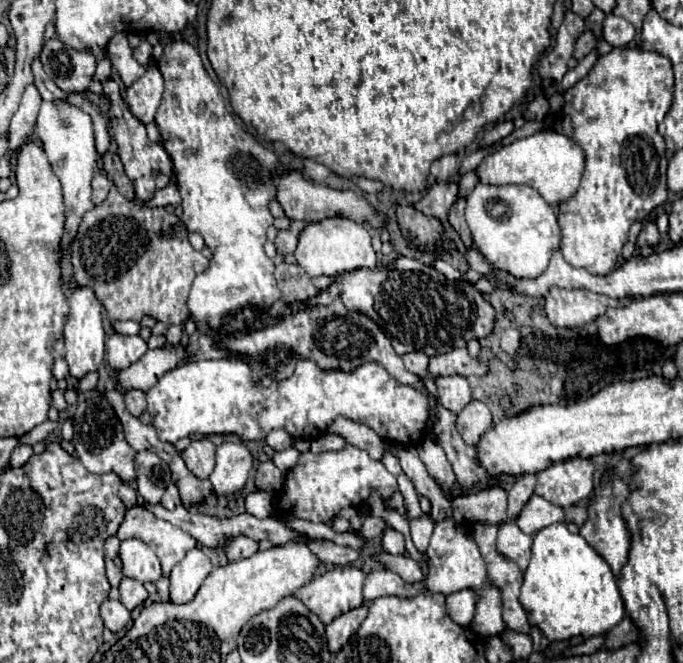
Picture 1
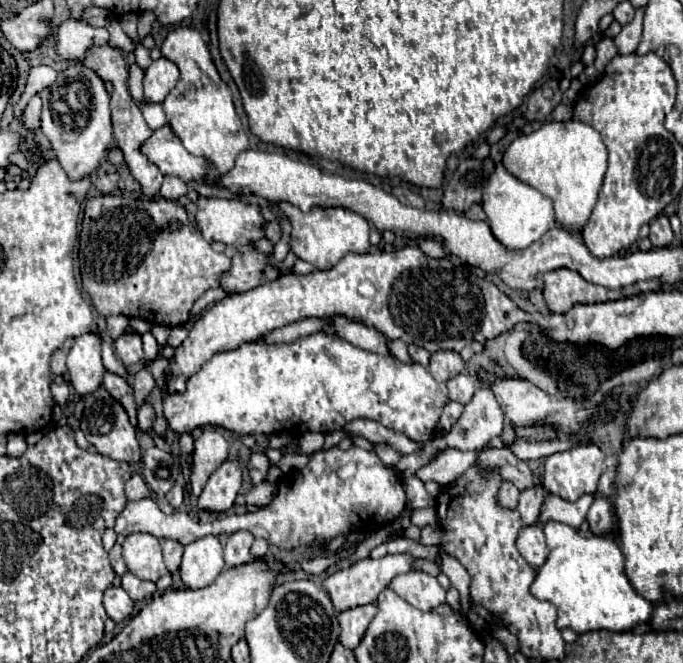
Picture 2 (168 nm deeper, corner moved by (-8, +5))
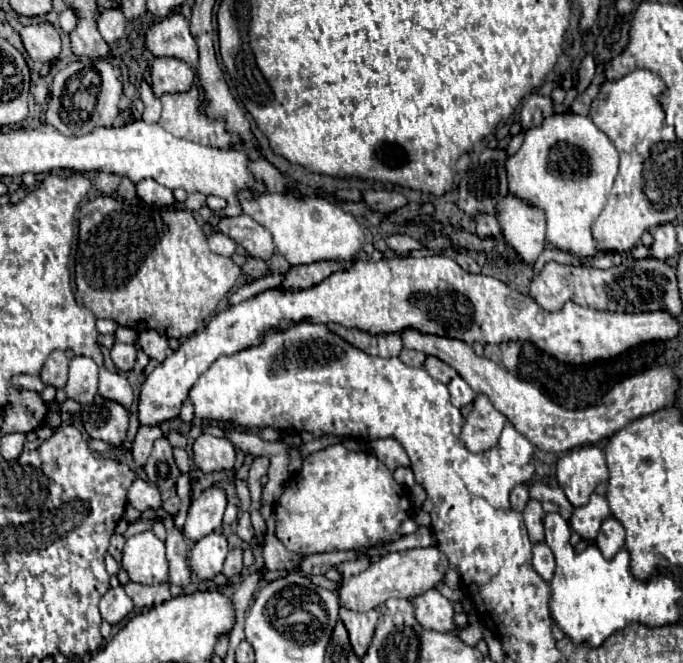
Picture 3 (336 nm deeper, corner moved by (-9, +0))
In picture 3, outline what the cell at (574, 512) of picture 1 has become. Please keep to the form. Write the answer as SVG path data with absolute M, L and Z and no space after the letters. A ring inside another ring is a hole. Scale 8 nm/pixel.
M610 517L610 519L606 519L602 523L602 529L600 529L594 543L596 543L596 547L602 551L602 555L606 559L612 559L624 547L624 535L626 535L626 531L620 525L620 521Z

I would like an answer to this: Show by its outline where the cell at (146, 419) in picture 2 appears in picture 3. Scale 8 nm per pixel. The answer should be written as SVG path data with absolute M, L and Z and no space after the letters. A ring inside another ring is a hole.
M140 427L136 433L136 439L132 443L132 457L136 467L144 467L144 461L148 459L154 441L162 437L160 427Z

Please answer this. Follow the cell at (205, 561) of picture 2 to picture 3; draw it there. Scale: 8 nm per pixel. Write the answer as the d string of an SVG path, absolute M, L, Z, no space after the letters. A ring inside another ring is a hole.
M210 533L210 535L202 537L200 541L196 541L196 545L192 549L192 559L190 559L192 571L200 579L212 579L214 575L218 575L222 571L228 551L230 551L230 547L222 533Z

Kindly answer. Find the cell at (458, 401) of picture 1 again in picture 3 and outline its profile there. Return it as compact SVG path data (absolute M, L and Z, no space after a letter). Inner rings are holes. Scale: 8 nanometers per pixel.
M456 375L448 383L448 391L450 391L450 399L452 399L452 405L454 407L464 407L470 401L474 401L474 397L476 397L476 393L472 391L472 387L460 375Z

